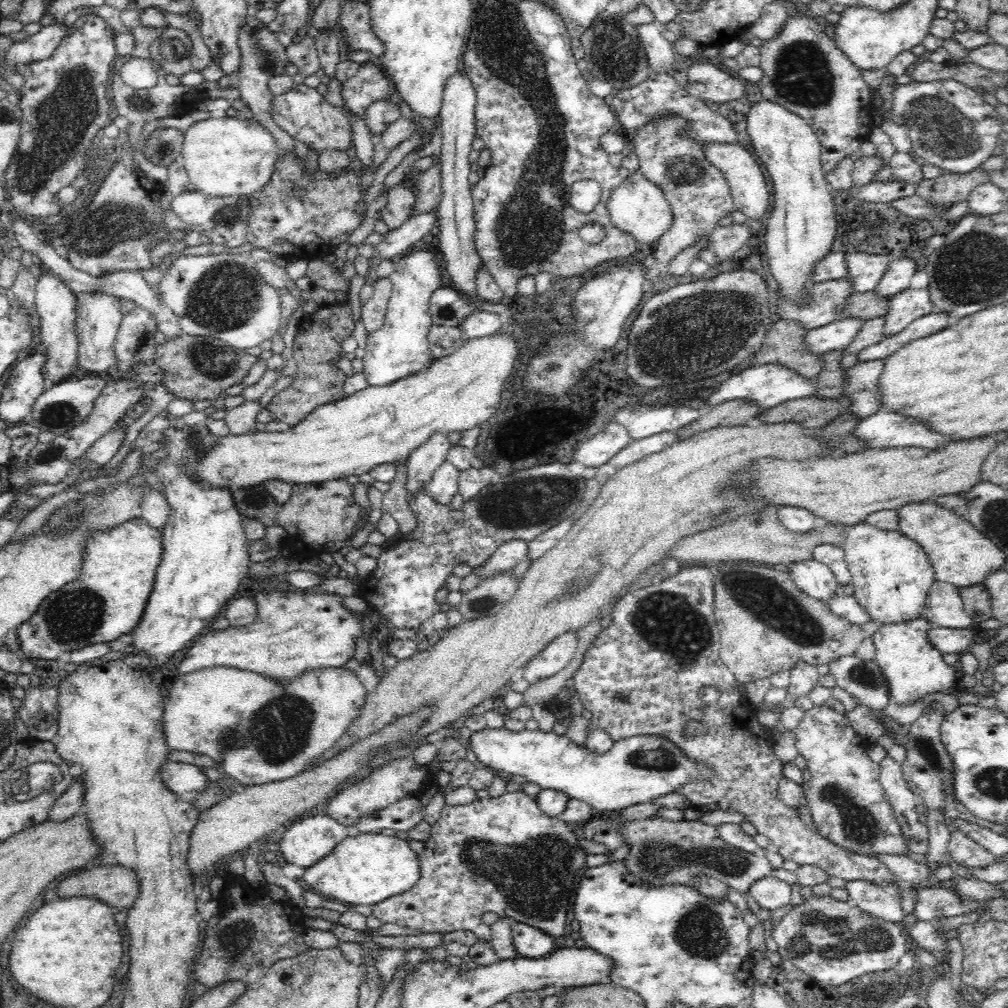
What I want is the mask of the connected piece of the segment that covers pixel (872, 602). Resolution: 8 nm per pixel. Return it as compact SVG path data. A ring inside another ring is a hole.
M862 522L848 528L841 547L852 575L853 595L870 618L888 625L923 616L935 574L929 555L918 542L899 531L880 530Z

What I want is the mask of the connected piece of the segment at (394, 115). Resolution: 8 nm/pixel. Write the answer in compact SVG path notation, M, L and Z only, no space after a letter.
M397 94L389 97L390 100L385 97L373 102L364 116L364 121L372 133L372 142L375 145L378 145L384 130L402 116L400 107L398 107L399 97Z

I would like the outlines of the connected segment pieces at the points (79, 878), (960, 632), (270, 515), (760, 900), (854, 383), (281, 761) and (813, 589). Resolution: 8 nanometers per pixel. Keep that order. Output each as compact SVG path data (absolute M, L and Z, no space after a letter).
M98 864L92 870L84 868L82 872L64 879L58 884L60 898L72 896L94 897L110 906L122 910L130 908L140 894L140 879L134 870L124 866L104 866Z
M932 625L927 632L927 640L942 654L960 654L974 642L970 629L944 628Z
M264 484L238 487L232 491L232 497L242 516L258 519L271 527L277 522L280 506Z
M772 875L765 876L749 888L749 894L754 898L754 902L764 908L764 910L776 910L780 906L791 904L791 885Z
M872 360L872 362L862 362L852 366L847 370L846 386L844 386L844 397L850 398L850 406L847 411L860 417L866 418L874 414L880 408L880 385L878 379L881 378L885 366L885 360Z
M214 666L180 674L169 690L163 722L170 750L212 758L226 774L239 781L241 788L293 778L310 770L311 762L330 750L348 730L350 722L360 716L368 694L358 677L343 667L316 668L294 680L278 682L249 670Z
M814 558L811 560L801 560L790 563L787 567L791 575L794 577L794 584L802 592L805 592L810 596L810 598L826 602L828 599L833 597L834 593L839 592L842 588L830 568Z

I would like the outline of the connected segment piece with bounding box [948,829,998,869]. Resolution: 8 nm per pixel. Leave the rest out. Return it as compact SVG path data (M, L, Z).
M958 829L950 834L948 851L951 862L968 869L987 868L998 861L990 852Z

